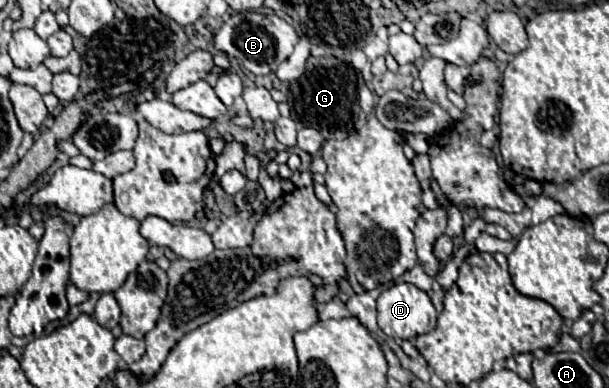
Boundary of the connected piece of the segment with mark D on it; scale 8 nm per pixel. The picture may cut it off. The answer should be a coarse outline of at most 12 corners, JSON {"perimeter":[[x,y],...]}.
{"perimeter":[[398,282],[378,296],[378,326],[414,340],[434,328],[428,294]]}

